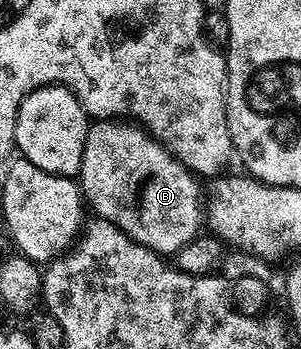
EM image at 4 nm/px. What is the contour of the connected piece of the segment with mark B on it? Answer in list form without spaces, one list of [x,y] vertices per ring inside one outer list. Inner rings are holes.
[[[127,119],[92,120],[87,127],[85,151],[81,155],[81,167],[79,168],[77,184],[85,198],[86,204],[90,206],[90,208],[91,205],[95,208],[94,216],[96,218],[108,221],[114,225],[123,219],[123,215],[121,215],[117,209],[119,209],[119,205],[121,205],[121,199],[127,199],[127,183],[137,183],[137,185],[139,185],[139,189],[143,191],[143,197],[145,197],[145,217],[139,217],[139,207],[137,207],[137,211],[129,211],[129,213],[127,213],[127,217],[125,217],[125,223],[127,223],[127,227],[129,227],[129,229],[126,229],[124,234],[132,237],[137,244],[149,247],[153,250],[153,252],[160,255],[174,255],[179,252],[181,247],[188,245],[194,237],[200,236],[202,229],[199,228],[201,228],[202,225],[204,228],[205,225],[205,197],[202,197],[202,195],[199,194],[199,184],[201,184],[200,178],[196,176],[196,174],[192,173],[191,170],[187,169],[182,162],[178,161],[177,158],[175,158],[175,156],[172,155],[172,153],[164,147],[159,140],[157,140],[157,138],[151,136],[151,134],[147,132],[146,128],[140,127],[138,124],[132,123]]]

